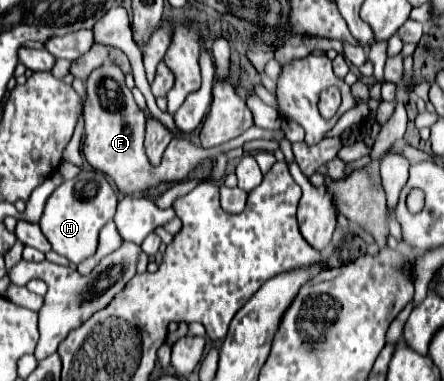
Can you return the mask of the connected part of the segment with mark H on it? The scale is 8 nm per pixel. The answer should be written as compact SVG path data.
M81 170L73 180L63 182L47 198L39 226L57 254L65 256L73 264L81 264L83 260L95 254L99 230L109 220L113 220L115 208L117 208L117 196L105 174L95 170Z

